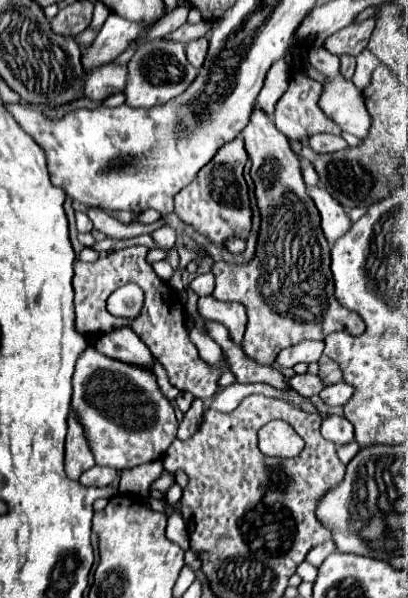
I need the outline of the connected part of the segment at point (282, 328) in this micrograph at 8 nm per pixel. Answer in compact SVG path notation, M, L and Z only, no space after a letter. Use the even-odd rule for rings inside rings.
M254 109L242 137L252 161L250 177L256 187L254 193L262 223L252 261L244 265L226 261L213 264L216 289L212 297L218 301L236 301L246 307L248 323L242 339L244 353L260 365L272 365L282 349L304 339L324 341L332 331L348 331L352 335L364 333L364 321L360 315L336 303L330 247L320 227L320 213L314 201L306 195L300 159L290 149L286 135L274 127L268 115Z

